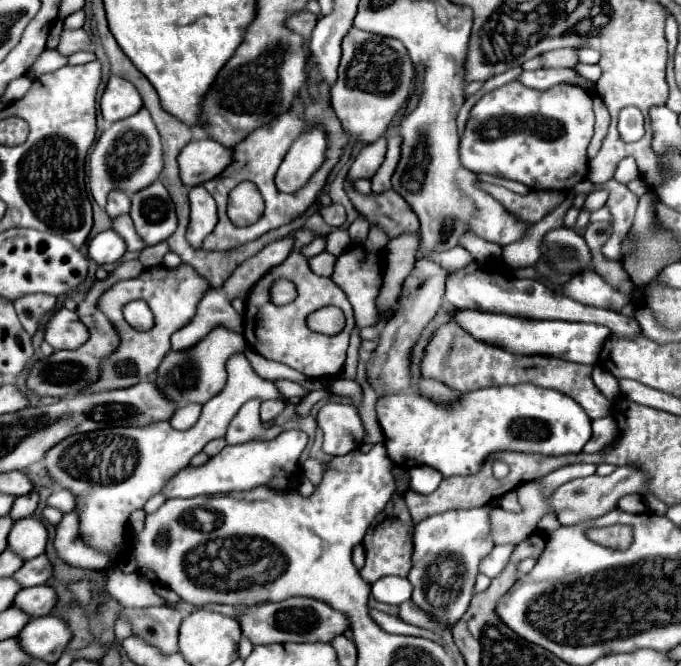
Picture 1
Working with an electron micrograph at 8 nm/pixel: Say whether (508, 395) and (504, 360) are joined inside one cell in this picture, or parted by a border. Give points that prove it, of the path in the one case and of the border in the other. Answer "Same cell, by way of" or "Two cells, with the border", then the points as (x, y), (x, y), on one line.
Two cells, with the border (461, 394), (486, 387), (519, 385), (522, 383), (531, 383), (538, 387), (553, 389), (563, 393)

